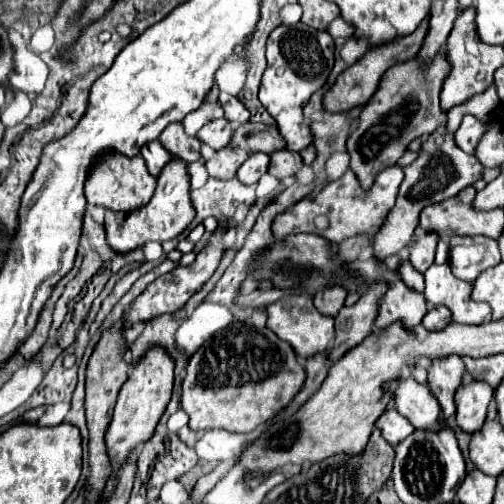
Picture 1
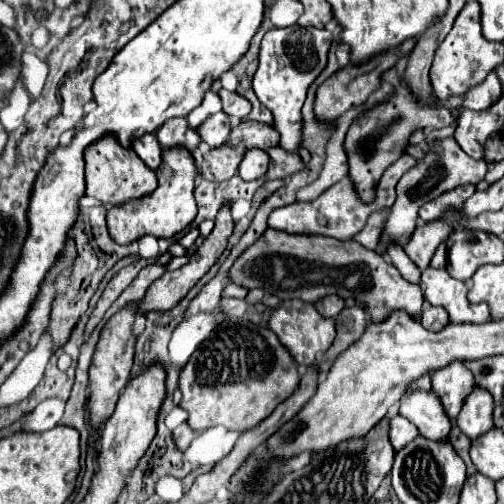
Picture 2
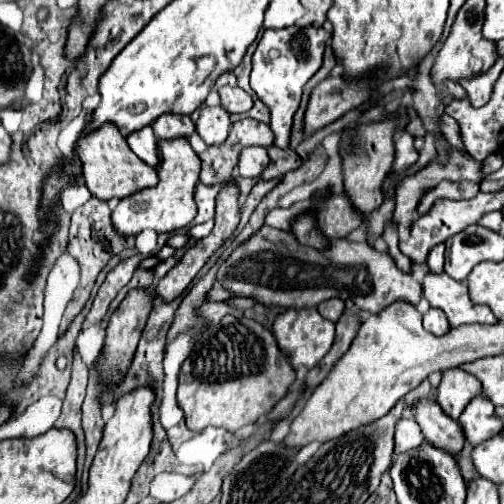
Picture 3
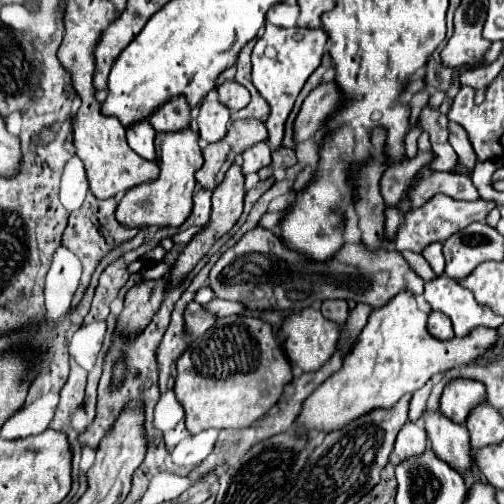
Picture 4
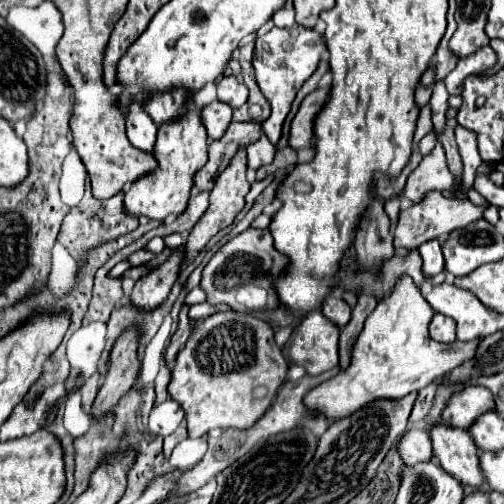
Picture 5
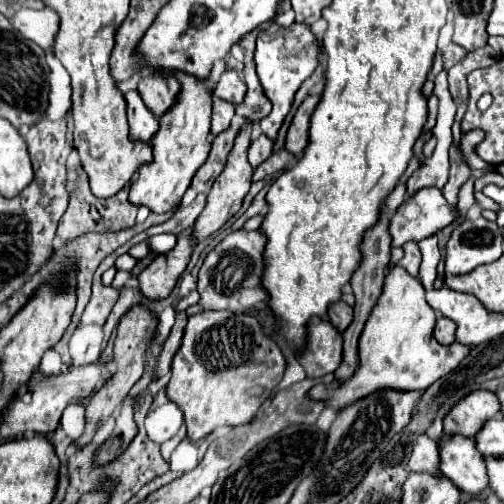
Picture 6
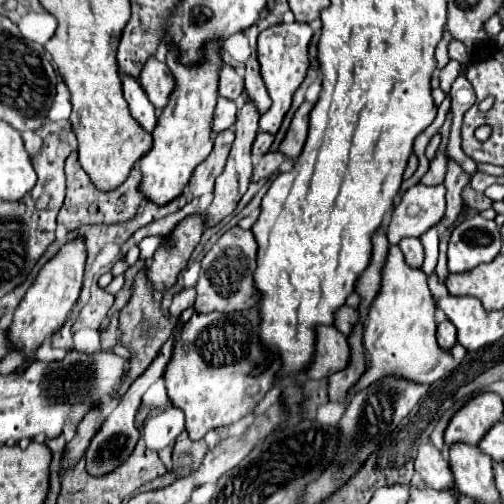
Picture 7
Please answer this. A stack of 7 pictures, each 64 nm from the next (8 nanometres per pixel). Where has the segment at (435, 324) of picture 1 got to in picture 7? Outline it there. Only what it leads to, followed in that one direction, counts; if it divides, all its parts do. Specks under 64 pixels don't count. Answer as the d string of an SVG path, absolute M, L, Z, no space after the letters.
M444 320L438 324L438 332L436 332L436 338L438 338L438 346L442 350L452 350L456 346L456 326L450 322L450 320Z

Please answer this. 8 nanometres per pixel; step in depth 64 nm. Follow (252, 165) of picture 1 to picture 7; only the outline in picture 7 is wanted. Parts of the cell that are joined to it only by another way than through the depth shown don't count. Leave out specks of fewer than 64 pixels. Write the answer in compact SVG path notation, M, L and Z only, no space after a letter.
M258 132L256 140L254 140L254 146L252 146L252 154L254 154L254 156L266 154L272 142L274 142L274 136L272 136L272 134L268 134L268 132Z

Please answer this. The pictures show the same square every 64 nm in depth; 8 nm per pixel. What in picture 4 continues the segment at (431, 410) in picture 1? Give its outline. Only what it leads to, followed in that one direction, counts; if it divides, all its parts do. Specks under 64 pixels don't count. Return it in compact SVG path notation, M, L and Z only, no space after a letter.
M424 412L422 418L436 456L446 464L452 464L456 472L468 474L474 464L474 450L470 448L466 426L454 424L440 412Z

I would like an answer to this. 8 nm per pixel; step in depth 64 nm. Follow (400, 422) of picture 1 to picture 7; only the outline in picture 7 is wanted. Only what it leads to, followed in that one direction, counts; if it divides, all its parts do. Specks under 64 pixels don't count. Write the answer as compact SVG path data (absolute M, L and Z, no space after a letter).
M430 442L420 444L418 458L416 458L416 478L436 490L454 490L454 476L448 468L448 460L436 450Z

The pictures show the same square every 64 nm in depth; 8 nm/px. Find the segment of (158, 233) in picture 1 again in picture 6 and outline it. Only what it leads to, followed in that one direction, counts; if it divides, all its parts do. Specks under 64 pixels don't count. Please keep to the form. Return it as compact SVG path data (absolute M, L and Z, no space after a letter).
M174 72L174 76L180 80L180 96L176 98L176 104L160 118L160 128L156 132L156 136L152 136L152 148L154 148L154 158L152 164L144 164L138 170L138 178L132 180L130 186L130 200L134 204L146 204L152 212L168 212L172 208L176 208L186 192L186 188L190 186L190 180L194 176L194 172L206 162L208 152L212 142L208 140L210 136L210 114L212 114L212 92L208 86L208 80L196 80L196 76L184 76L184 72Z

